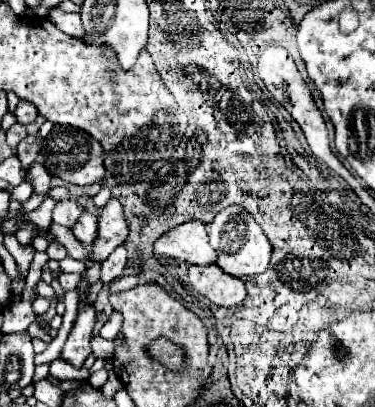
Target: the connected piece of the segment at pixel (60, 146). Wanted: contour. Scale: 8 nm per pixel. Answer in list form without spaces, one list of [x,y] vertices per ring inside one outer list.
[[[53,125],[47,139],[41,141],[41,155],[43,155],[43,165],[47,167],[47,171],[67,183],[91,185],[105,177],[105,165],[103,165],[105,151],[101,143],[83,129]]]

